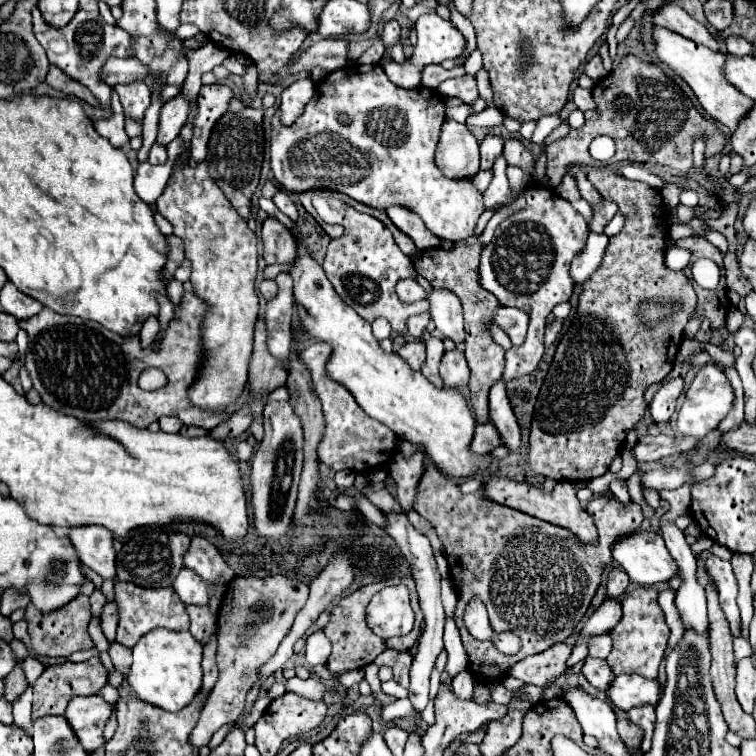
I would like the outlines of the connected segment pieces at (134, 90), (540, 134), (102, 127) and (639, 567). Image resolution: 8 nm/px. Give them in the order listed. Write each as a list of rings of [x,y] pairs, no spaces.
[[[137,81],[131,85],[115,85],[115,91],[125,109],[125,117],[141,121],[145,109],[151,103],[151,89],[143,81]]]
[[[551,113],[551,115],[543,115],[539,121],[537,121],[537,127],[535,127],[535,133],[533,133],[533,143],[543,143],[545,137],[561,125],[561,115],[559,113]]]
[[[113,115],[109,119],[95,121],[95,129],[99,135],[103,135],[107,141],[111,141],[113,147],[123,147],[129,143],[129,137],[125,133],[125,117],[123,115]]]
[[[637,529],[621,535],[611,545],[611,555],[639,585],[655,585],[675,577],[675,561],[671,561],[659,533]]]

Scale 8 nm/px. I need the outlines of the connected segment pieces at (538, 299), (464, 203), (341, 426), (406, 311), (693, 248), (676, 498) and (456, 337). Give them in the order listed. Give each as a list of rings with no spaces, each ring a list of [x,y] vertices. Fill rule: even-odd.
[[[533,185],[527,187],[521,193],[527,201],[525,209],[511,215],[507,221],[503,221],[491,243],[487,247],[483,247],[481,253],[481,265],[479,265],[479,279],[483,289],[487,289],[489,293],[493,293],[501,305],[509,305],[509,307],[519,307],[523,311],[529,313],[531,321],[529,321],[529,333],[523,341],[523,345],[519,347],[511,347],[509,351],[505,351],[505,373],[503,373],[503,381],[511,381],[517,377],[523,377],[527,373],[533,373],[543,357],[543,333],[545,333],[545,319],[551,313],[551,309],[561,303],[561,301],[569,301],[571,293],[573,293],[573,281],[569,277],[569,265],[571,261],[585,249],[585,241],[587,241],[587,233],[589,227],[585,223],[585,219],[581,217],[581,213],[577,213],[569,201],[561,199],[559,195],[553,193],[553,189],[541,187],[541,185]]]
[[[379,63],[343,67],[325,75],[315,85],[315,95],[291,127],[281,123],[281,109],[277,109],[271,119],[271,171],[275,181],[293,195],[311,189],[329,189],[381,211],[391,205],[401,205],[417,213],[439,239],[463,241],[475,235],[475,225],[485,205],[473,179],[449,179],[437,167],[435,149],[443,121],[445,103],[433,89],[399,89],[389,81]],[[341,115],[349,117],[347,125],[339,121]]]
[[[313,343],[307,349],[299,351],[297,359],[301,365],[305,365],[311,373],[313,379],[313,387],[317,397],[323,403],[323,415],[327,421],[327,429],[325,435],[319,443],[319,461],[325,463],[329,469],[333,471],[365,471],[369,467],[385,467],[387,461],[393,457],[395,449],[397,449],[397,435],[387,429],[383,423],[371,419],[367,413],[363,413],[363,409],[357,405],[357,401],[353,399],[353,395],[339,383],[331,381],[323,369],[325,361],[327,361],[327,345],[323,343]]]
[[[351,207],[351,221],[345,225],[345,233],[339,239],[331,239],[327,247],[327,255],[323,261],[323,269],[327,279],[333,283],[339,297],[353,307],[365,321],[373,321],[377,317],[385,317],[391,329],[399,335],[407,335],[407,319],[415,313],[423,313],[429,309],[429,301],[417,301],[413,305],[403,305],[395,299],[395,283],[405,277],[419,279],[423,285],[423,277],[415,271],[411,259],[397,247],[391,231],[375,217],[367,213],[359,213]]]
[[[691,235],[691,237],[685,237],[685,239],[675,241],[675,245],[677,245],[677,247],[683,247],[683,249],[689,249],[689,251],[693,253],[693,255],[691,255],[693,261],[699,259],[699,257],[707,257],[707,259],[713,259],[713,261],[723,269],[723,253],[721,253],[715,245],[711,245],[709,241]]]
[[[689,485],[685,487],[679,487],[675,491],[661,491],[661,499],[669,503],[669,509],[661,515],[661,523],[663,521],[675,521],[677,517],[681,515],[687,515],[689,513],[689,503],[691,503],[691,495],[689,495]]]
[[[421,289],[421,297],[427,297],[431,301],[431,319],[437,327],[437,331],[455,341],[457,345],[465,343],[465,331],[463,331],[463,311],[459,299],[445,289],[433,289],[431,293],[425,293]]]

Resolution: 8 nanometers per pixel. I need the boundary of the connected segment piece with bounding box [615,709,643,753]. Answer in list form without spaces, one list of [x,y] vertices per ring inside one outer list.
[[[615,709],[615,713],[617,713],[619,735],[623,737],[623,743],[635,753],[637,747],[639,747],[639,741],[641,741],[641,737],[643,737],[643,733],[641,733],[641,729],[637,729],[633,723],[629,723],[627,715],[625,715],[621,709]]]

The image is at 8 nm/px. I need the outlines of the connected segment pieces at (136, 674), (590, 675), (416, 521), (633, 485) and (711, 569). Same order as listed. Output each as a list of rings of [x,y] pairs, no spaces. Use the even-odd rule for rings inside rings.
[[[151,629],[133,647],[133,665],[127,675],[131,691],[165,711],[183,709],[201,687],[201,651],[203,645],[189,631]]]
[[[591,655],[585,657],[581,673],[585,675],[585,679],[587,679],[593,687],[597,687],[597,689],[601,689],[601,691],[605,691],[607,685],[611,685],[611,677],[615,677],[605,659],[593,659]]]
[[[409,511],[407,513],[407,517],[409,517],[409,521],[411,521],[411,525],[419,531],[419,533],[423,533],[423,535],[427,535],[429,537],[429,541],[431,541],[431,547],[435,549],[435,551],[445,551],[443,549],[443,543],[439,541],[439,537],[437,537],[437,533],[435,533],[435,529],[433,529],[433,525],[429,523],[429,521],[425,521],[417,511]]]
[[[637,470],[628,480],[627,480],[627,487],[629,494],[631,496],[631,500],[637,504],[639,504],[642,508],[643,515],[644,513],[652,513],[655,512],[651,509],[646,502],[644,502],[642,488],[640,486],[640,476],[639,470]]]
[[[715,555],[707,557],[703,561],[703,567],[707,569],[707,573],[711,573],[711,577],[715,577],[721,609],[731,625],[731,633],[737,637],[741,633],[741,621],[739,621],[739,607],[737,607],[737,579],[733,575],[733,567],[729,561],[723,561]]]

